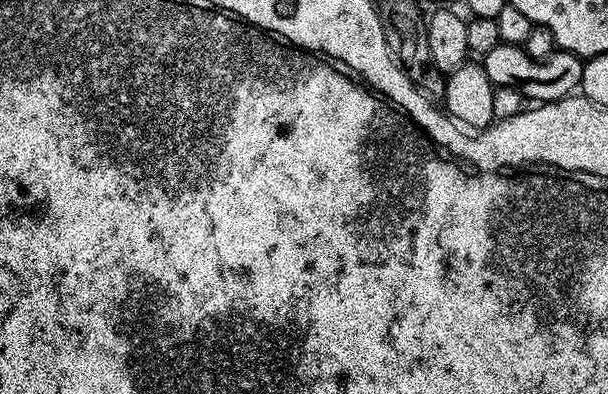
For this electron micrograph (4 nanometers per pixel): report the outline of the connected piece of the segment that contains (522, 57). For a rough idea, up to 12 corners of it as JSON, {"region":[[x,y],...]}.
{"region":[[504,42],[484,53],[489,81],[529,102],[566,99],[585,65],[574,52],[533,59]]}

